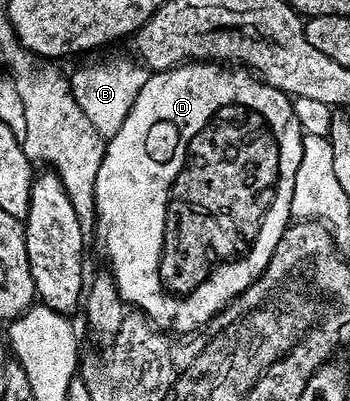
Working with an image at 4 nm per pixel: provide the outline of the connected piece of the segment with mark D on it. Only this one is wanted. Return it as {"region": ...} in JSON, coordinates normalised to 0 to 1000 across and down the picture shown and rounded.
{"region":[[[614,152],[520,157],[509,167],[426,185],[417,212],[406,212],[406,232],[383,242],[383,262],[371,262],[371,282],[360,282],[360,302],[349,302],[349,322],[306,349],[297,369],[303,441],[269,451],[274,566],[346,746],[369,768],[414,786],[437,815],[514,840],[569,828],[649,756],[677,746],[754,678],[771,641],[783,641],[783,621],[837,544],[840,441],[863,401],[871,339],[846,299],[834,254],[814,227],[783,222],[683,162],[631,162]]]}

